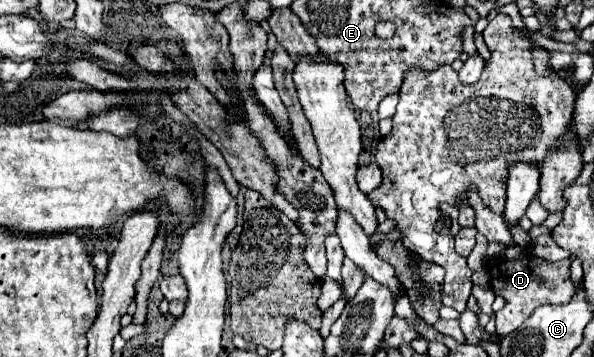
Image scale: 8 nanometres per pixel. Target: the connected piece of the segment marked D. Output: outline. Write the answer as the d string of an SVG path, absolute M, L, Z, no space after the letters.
M525 256L519 260L487 260L485 268L489 272L489 284L497 296L505 298L505 306L495 312L495 326L499 336L507 336L513 330L517 330L529 314L543 304L567 304L575 292L573 282L571 282L571 270L569 270L571 260L559 260L559 262L549 262L537 256Z

